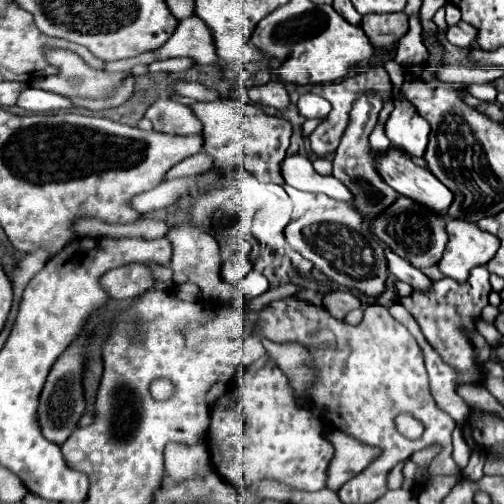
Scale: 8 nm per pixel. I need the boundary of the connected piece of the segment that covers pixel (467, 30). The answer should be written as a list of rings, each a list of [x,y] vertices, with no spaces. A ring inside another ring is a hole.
[[[460,21],[456,25],[452,25],[446,33],[446,39],[452,43],[452,45],[458,45],[458,47],[470,47],[474,41],[476,41],[476,27]]]

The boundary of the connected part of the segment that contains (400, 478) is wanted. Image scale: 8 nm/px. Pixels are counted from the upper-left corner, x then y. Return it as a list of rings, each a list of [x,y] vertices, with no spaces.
[[[396,465],[390,475],[388,475],[388,489],[398,489],[404,483],[404,475],[402,475],[402,465]]]

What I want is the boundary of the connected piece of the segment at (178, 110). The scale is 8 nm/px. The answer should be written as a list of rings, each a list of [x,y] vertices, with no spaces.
[[[156,99],[150,109],[144,113],[146,119],[152,121],[156,131],[178,133],[178,135],[196,135],[202,131],[202,123],[192,113],[188,105],[176,103],[172,99]]]

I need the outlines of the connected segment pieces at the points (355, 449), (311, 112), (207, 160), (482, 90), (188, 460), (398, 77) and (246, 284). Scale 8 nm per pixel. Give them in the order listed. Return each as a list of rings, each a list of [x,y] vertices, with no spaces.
[[[330,431],[328,439],[334,443],[336,455],[328,469],[328,489],[338,491],[348,479],[366,469],[378,455],[380,449],[366,447],[352,435],[344,435],[344,431]]]
[[[314,93],[302,95],[302,97],[298,99],[296,107],[298,107],[300,113],[304,113],[306,119],[312,119],[312,117],[314,117],[314,119],[324,119],[324,117],[330,113],[330,109],[332,109],[332,105],[330,105],[328,101],[324,101],[322,97],[318,97],[318,95],[314,95]]]
[[[196,153],[184,161],[180,161],[178,165],[174,165],[166,179],[172,179],[172,177],[190,177],[190,175],[202,175],[206,171],[212,169],[212,157],[208,153]]]
[[[491,83],[471,84],[467,90],[472,96],[484,101],[484,103],[495,102],[498,94],[497,89]]]
[[[168,443],[164,449],[164,467],[172,481],[204,477],[210,471],[210,455],[204,443]]]
[[[394,59],[389,60],[384,67],[389,74],[392,84],[398,88],[401,88],[404,82],[403,68]]]
[[[250,271],[244,281],[240,283],[246,299],[254,299],[258,295],[262,295],[266,289],[268,289],[268,279],[262,275],[262,273],[256,273],[256,271]]]

